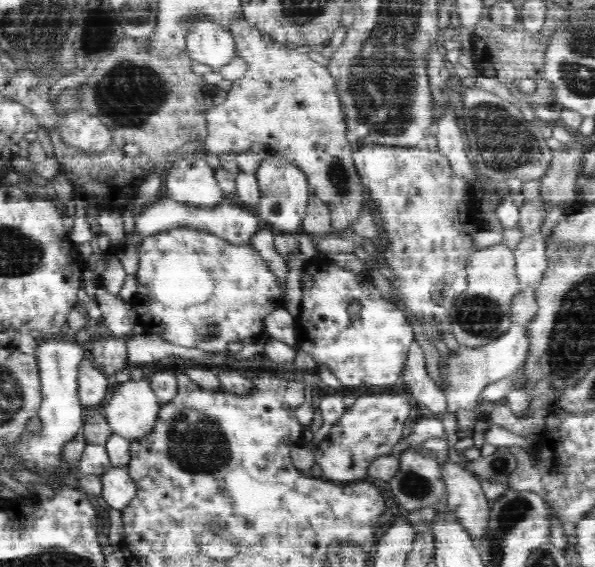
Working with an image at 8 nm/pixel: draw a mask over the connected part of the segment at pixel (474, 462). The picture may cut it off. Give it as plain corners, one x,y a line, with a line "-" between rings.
504,447
497,448
495,453
488,457
478,457
478,459
466,459
462,455
462,460
466,461
467,467
473,471
478,479
489,479
496,483
506,484
510,474
516,469
516,457
512,457
514,447
506,450

